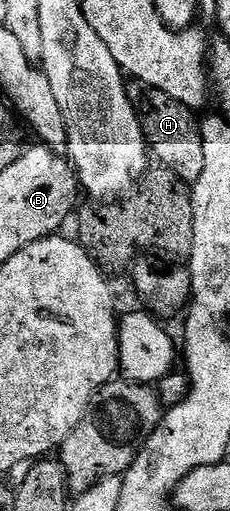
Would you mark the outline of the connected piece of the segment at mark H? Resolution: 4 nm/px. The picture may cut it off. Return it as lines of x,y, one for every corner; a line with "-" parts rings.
129,82
127,89
132,108
140,118
144,141
148,144
155,162
173,171
184,183
189,185
196,183
198,177
202,177
202,168
206,166
202,154
200,119
197,112
191,107
182,105
182,101
174,101
170,93
162,93
162,89
154,89
145,83

